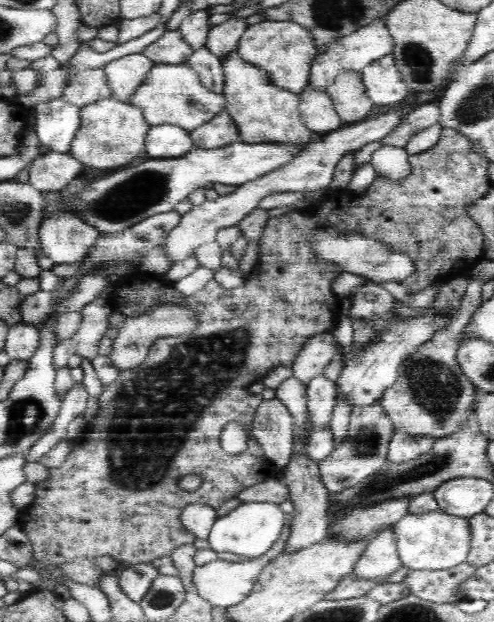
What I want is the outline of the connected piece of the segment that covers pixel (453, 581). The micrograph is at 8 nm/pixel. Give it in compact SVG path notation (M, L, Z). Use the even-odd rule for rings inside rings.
M466 561L446 570L416 570L409 573L404 583L412 594L420 598L437 603L460 602L464 598L459 588L474 574L474 570L476 567L468 565ZM456 593L458 593L458 600L453 598Z

